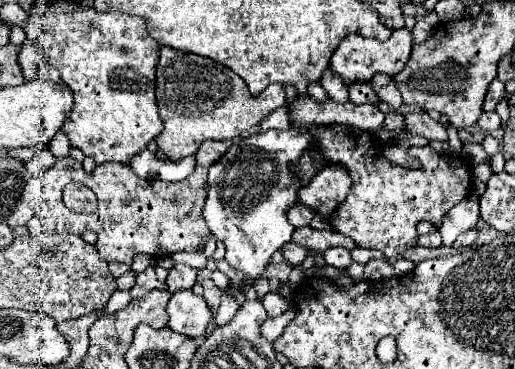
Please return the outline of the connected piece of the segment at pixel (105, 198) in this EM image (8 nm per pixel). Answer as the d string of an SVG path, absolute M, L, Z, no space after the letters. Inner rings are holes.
M206 140L196 152L196 170L180 182L146 180L132 172L126 164L98 164L94 172L86 172L82 162L72 158L56 160L54 168L44 176L44 196L42 204L36 208L30 220L30 234L84 234L92 230L98 234L96 250L106 262L130 264L132 256L138 252L150 256L166 256L178 250L198 252L202 240L210 236L210 230L202 218L202 208L206 200L206 178L208 168L226 152L226 142ZM68 182L82 182L94 190L98 196L98 208L92 214L76 214L68 210L62 202L62 188Z

